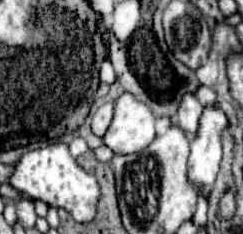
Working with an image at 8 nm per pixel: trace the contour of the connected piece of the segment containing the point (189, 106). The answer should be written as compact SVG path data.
M194 95L184 97L184 101L180 103L178 121L180 121L180 129L186 133L188 141L196 139L196 135L198 135L198 121L200 121L202 109L204 109L204 107L200 105L200 101L198 101Z

